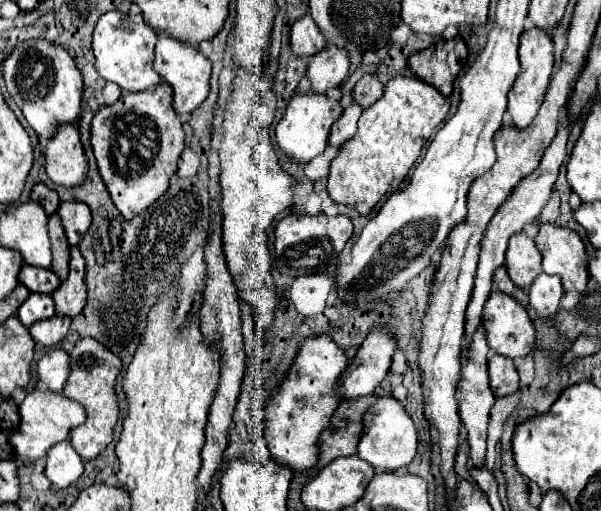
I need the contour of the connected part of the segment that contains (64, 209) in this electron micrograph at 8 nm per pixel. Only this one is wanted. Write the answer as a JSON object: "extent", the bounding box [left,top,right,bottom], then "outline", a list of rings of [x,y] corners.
{"extent":[57,201,91,245],"outline":[[[61,201],[57,209],[65,235],[71,245],[77,245],[91,225],[91,211],[81,201]]]}

